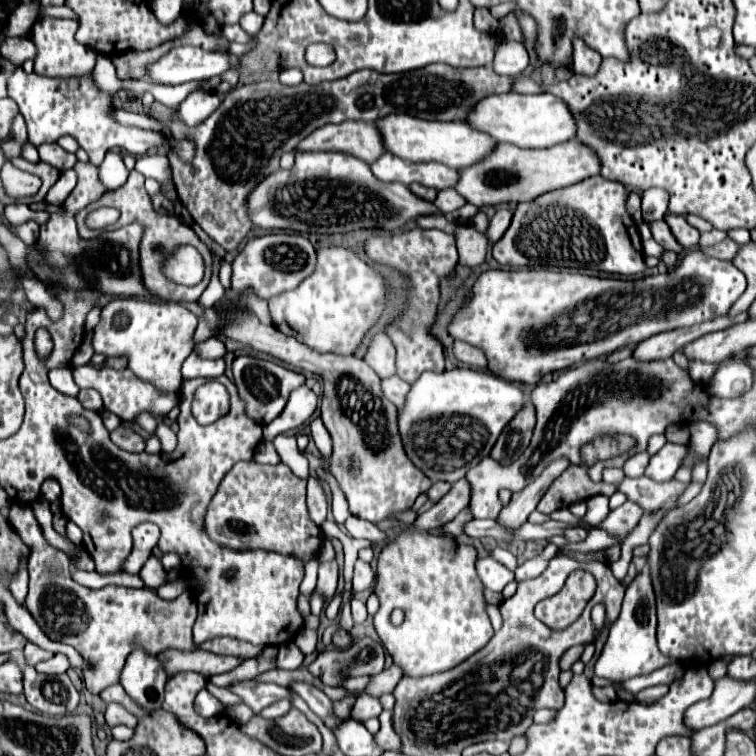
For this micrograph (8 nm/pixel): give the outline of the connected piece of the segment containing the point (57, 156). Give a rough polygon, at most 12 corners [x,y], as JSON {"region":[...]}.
{"region":[[58,144],[38,146],[40,160],[68,170],[78,160]]}

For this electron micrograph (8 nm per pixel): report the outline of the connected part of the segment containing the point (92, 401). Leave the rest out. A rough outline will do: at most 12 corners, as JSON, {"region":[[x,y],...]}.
{"region":[[80,390],[78,400],[88,410],[102,410],[96,390]]}

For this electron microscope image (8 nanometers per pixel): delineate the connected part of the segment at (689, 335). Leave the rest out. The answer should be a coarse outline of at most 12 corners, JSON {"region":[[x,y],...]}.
{"region":[[748,312],[718,316],[654,334],[636,346],[638,360],[664,360],[708,332],[748,320]]}

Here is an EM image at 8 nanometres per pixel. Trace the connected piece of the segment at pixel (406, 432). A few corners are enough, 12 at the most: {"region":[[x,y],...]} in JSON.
{"region":[[424,372],[398,428],[432,480],[486,458],[526,394],[490,372]]}

